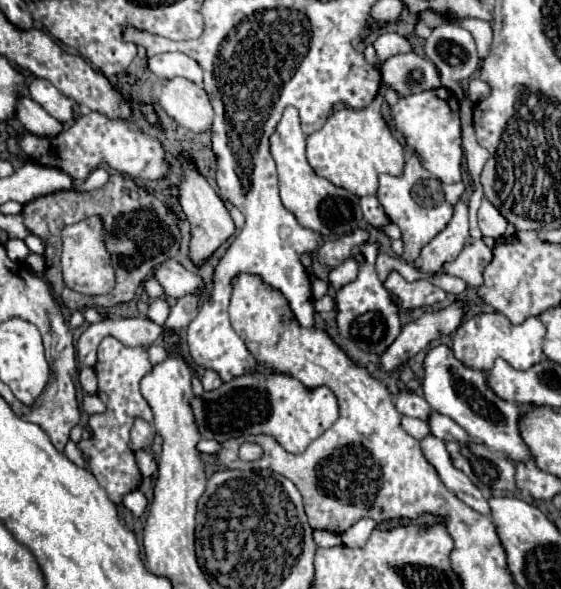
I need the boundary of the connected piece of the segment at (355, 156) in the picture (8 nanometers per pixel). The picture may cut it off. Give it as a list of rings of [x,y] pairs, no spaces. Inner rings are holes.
[[[378,94],[372,104],[362,110],[340,108],[326,120],[320,130],[306,138],[306,158],[318,176],[334,182],[340,188],[346,188],[356,196],[366,196],[376,194],[378,174],[402,174],[404,148],[394,138],[382,116],[382,102],[384,98]]]

